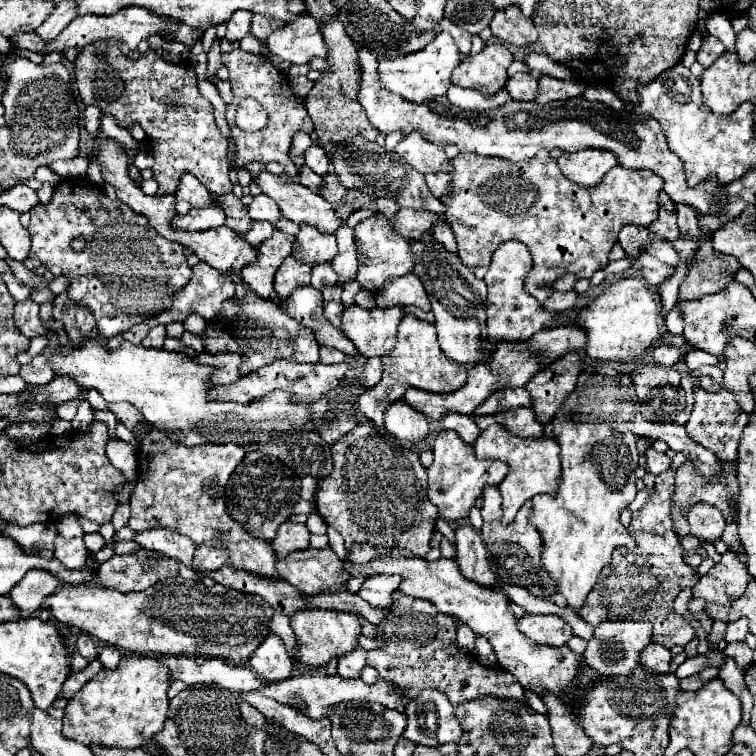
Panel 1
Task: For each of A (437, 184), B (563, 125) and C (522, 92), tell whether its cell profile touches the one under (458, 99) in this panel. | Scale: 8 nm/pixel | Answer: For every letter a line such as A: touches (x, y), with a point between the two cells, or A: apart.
A: apart
B: touches (475, 110)
C: touches (508, 93)

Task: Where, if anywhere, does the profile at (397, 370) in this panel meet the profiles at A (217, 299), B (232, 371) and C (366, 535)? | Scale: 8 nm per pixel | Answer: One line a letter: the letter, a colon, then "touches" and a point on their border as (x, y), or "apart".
A: apart
B: apart
C: touches (374, 425)

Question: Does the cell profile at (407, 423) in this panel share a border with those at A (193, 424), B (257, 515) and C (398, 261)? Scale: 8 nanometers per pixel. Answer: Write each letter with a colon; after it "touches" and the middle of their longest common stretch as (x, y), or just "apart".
A: apart
B: apart
C: apart

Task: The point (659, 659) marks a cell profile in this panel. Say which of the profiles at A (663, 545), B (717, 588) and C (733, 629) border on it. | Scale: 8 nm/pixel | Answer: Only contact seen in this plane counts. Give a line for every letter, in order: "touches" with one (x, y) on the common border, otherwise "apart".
A: touches (661, 643)
B: apart
C: apart

